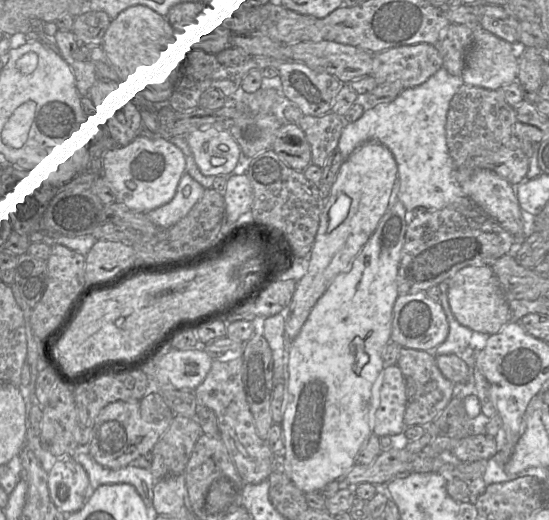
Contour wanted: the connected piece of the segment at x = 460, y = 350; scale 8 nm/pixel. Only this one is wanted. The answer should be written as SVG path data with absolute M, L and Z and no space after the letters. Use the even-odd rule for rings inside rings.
M443 281L438 286L441 291L441 305L449 323L449 333L446 340L432 352L435 356L441 354L458 355L466 362L468 367L473 370L478 354L476 351L471 352L471 347L469 345L473 331L461 325L451 311L448 300L449 281Z

